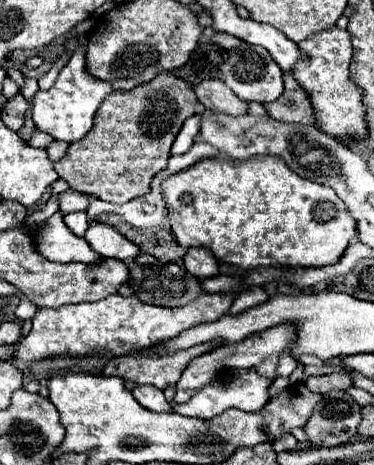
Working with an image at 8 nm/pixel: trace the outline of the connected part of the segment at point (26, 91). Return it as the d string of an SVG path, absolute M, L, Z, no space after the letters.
M25 76L25 84L23 84L23 88L21 88L21 94L25 97L27 101L29 101L29 108L32 108L32 97L35 92L39 90L39 86L37 86L37 80L35 78L29 78L29 76Z

